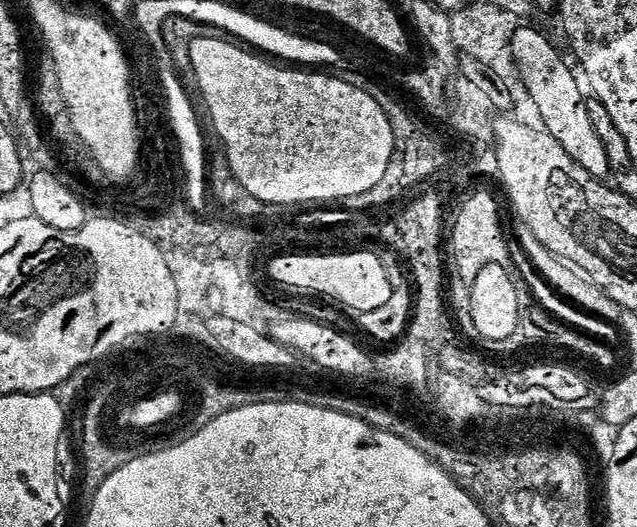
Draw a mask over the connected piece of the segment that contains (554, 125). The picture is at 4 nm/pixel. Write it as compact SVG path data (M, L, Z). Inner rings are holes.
M519 29L515 33L512 32L510 45L519 69L519 75L523 77L528 93L532 96L542 118L544 118L545 125L542 130L548 131L553 137L553 141L559 142L561 149L565 149L565 153L569 153L569 157L573 157L573 161L577 161L577 165L581 165L581 169L585 169L585 173L589 173L594 179L606 180L611 175L609 156L605 153L605 145L602 143L601 137L597 137L593 124L590 122L584 88L581 83L579 85L572 69L565 63L548 37L535 29Z

